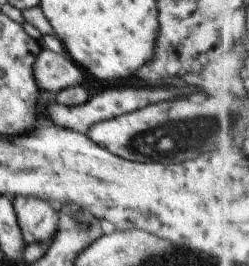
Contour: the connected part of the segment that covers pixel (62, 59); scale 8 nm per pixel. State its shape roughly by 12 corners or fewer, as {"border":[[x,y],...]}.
{"border":[[48,48],[32,75],[52,92],[83,83],[80,66]]}

